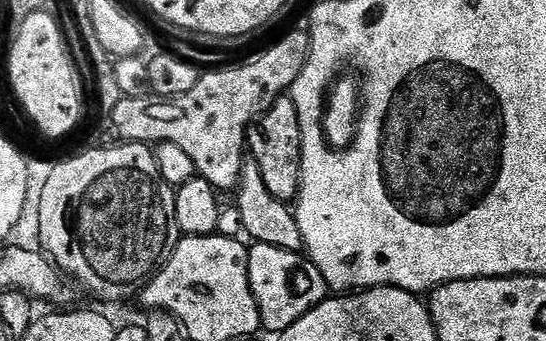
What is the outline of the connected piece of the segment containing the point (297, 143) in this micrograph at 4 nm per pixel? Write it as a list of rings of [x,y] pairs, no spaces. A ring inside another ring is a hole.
[[[283,95],[262,112],[246,135],[249,156],[256,167],[260,167],[260,176],[276,199],[290,203],[297,198],[302,178],[302,140],[300,139],[300,115],[296,112],[296,103],[288,95]]]

